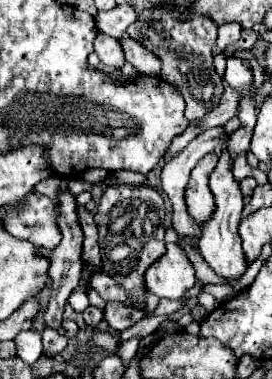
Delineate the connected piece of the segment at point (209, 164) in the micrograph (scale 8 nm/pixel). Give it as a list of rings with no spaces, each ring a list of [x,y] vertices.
[[[214,153],[204,155],[192,169],[190,181],[186,185],[188,213],[196,223],[210,217],[210,209],[214,209],[214,197],[208,189],[208,177],[214,171],[216,163],[218,163],[218,157]]]

